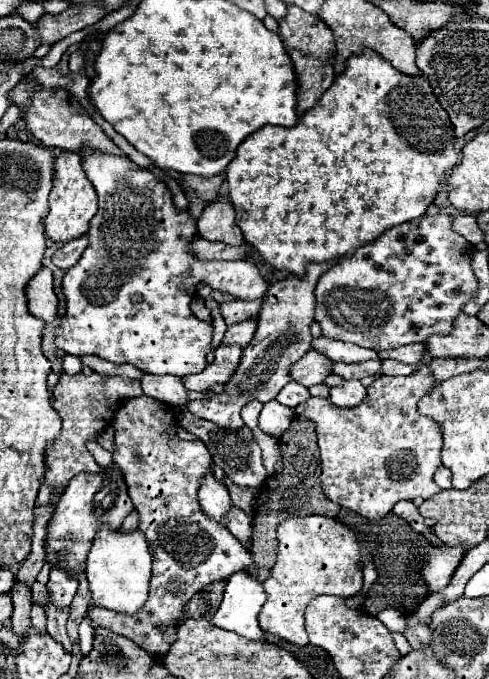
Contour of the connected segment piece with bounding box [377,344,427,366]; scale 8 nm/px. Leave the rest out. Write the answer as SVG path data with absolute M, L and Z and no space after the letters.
M411 344L411 346L399 346L399 348L395 348L395 350L381 350L381 352L377 352L377 354L379 354L381 360L395 358L395 360L399 360L399 362L407 362L407 364L417 366L427 352L425 352L425 344Z

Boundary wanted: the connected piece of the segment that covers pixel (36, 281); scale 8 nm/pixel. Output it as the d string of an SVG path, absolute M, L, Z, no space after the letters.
M41 268L25 288L29 312L43 322L57 320L57 296L53 292L53 274L49 268Z

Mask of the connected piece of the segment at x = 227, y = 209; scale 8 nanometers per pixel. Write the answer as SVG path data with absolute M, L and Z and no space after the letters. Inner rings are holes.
M219 194L215 202L205 206L197 222L197 228L199 228L199 236L211 242L223 242L231 246L241 246L245 242L241 228L235 222L233 204L223 194Z

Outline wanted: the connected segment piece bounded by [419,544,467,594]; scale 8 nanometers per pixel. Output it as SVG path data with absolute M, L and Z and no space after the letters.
M433 544L427 550L427 560L421 566L419 574L423 574L423 582L427 582L429 594L435 594L435 590L443 590L443 586L447 586L451 574L455 574L465 552L467 552L465 546L447 544Z

